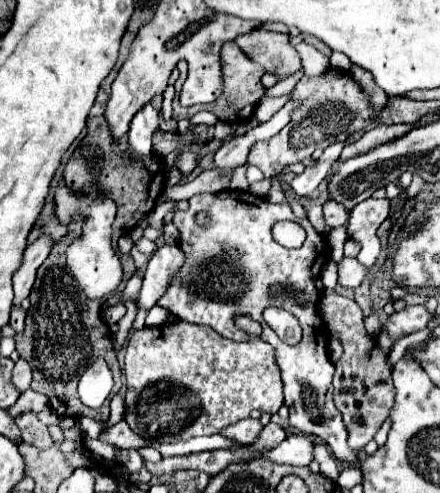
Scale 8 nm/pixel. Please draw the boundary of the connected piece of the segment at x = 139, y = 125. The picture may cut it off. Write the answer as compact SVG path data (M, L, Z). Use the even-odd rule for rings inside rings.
M145 104L129 124L129 162L139 164L145 154L151 154L151 136L159 130L159 110Z

